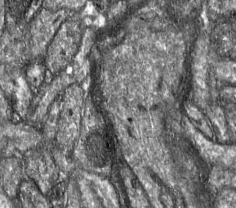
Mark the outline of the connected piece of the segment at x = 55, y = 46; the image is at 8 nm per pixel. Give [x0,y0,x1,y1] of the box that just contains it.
[43,19,83,76]

